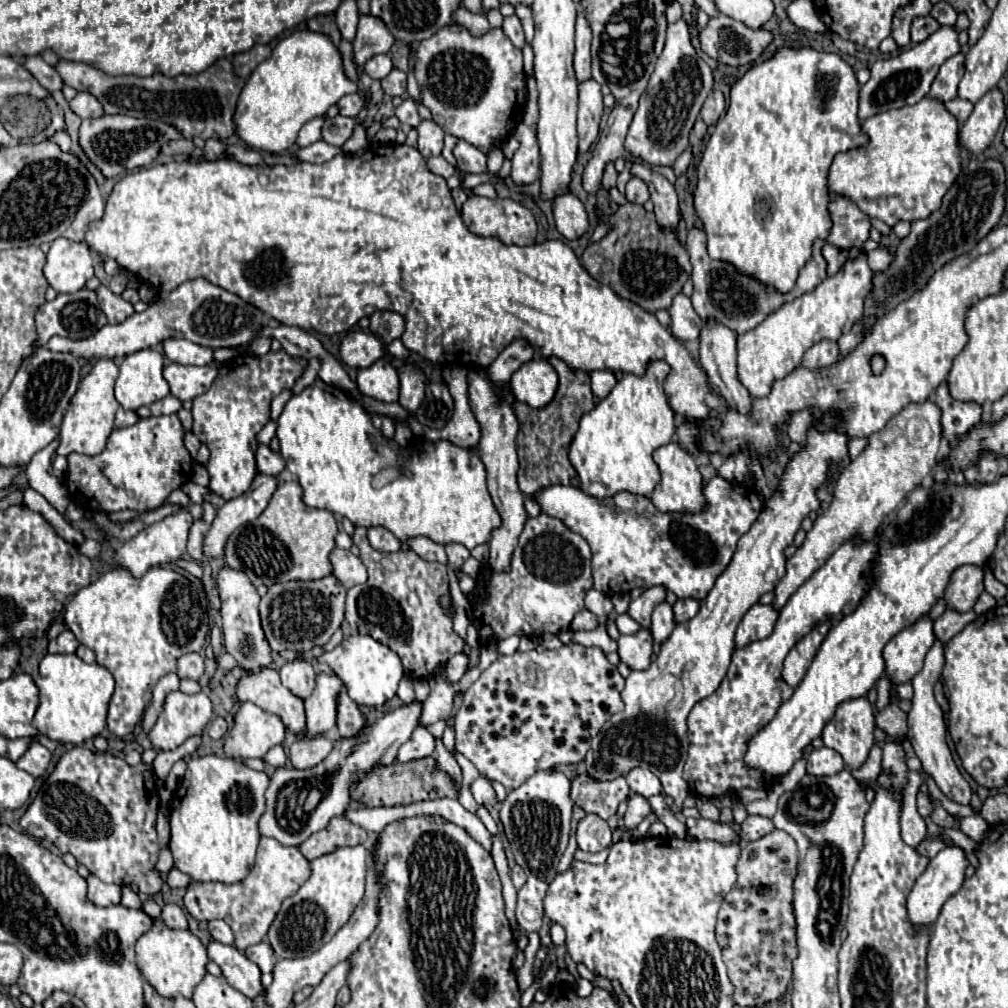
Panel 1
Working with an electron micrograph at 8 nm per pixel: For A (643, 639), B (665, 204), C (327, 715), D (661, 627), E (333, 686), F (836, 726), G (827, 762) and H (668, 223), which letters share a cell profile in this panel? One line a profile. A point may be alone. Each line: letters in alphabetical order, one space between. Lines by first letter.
A
B H
C E
D
F
G

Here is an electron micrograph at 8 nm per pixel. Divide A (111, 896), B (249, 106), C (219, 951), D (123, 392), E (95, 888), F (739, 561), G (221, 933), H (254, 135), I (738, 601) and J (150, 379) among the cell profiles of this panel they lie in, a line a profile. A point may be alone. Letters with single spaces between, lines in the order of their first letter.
A E
B H
C
D J
F I
G

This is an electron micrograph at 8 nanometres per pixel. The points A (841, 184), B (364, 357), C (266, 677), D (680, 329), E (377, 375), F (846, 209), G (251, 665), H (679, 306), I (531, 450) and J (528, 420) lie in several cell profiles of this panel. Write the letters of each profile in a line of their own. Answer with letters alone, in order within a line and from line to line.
A
B
C
D H
E
F
G
I J

